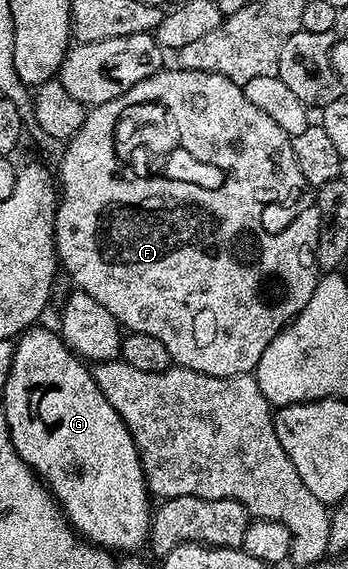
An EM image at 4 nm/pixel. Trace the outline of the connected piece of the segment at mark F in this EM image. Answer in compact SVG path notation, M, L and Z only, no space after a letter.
M163 67L148 79L144 79L128 91L124 91L124 95L120 95L103 105L93 106L87 112L80 131L76 131L76 135L65 142L63 149L66 150L62 153L62 162L59 163L58 169L56 168L56 181L60 186L60 196L58 198L58 210L54 216L54 246L58 249L61 272L70 276L70 281L74 284L73 288L77 292L92 295L92 299L96 299L96 303L101 303L104 311L108 311L118 320L118 324L123 330L132 333L143 333L144 335L156 335L156 339L160 339L160 343L164 343L164 347L168 347L168 355L174 365L183 365L185 369L200 371L204 375L216 375L217 377L235 377L245 373L253 374L260 363L260 355L264 355L264 347L268 347L268 343L272 343L272 339L276 339L276 335L280 335L280 331L285 329L294 318L298 317L300 311L304 311L308 299L312 299L312 291L316 291L320 276L318 261L314 257L316 255L316 243L320 235L318 198L315 190L304 179L304 175L300 175L300 167L296 167L296 155L294 154L294 143L291 137L269 115L264 115L264 111L260 111L260 107L252 104L248 100L248 95L244 95L242 86L236 84L232 79L208 71Z

